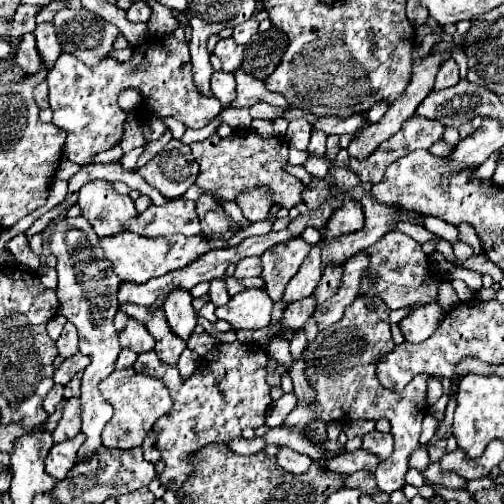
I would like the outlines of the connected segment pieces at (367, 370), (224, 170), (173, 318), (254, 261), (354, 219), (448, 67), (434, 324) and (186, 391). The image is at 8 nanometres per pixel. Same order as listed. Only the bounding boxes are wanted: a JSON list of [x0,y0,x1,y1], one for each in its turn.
[[284,296,429,492],[190,130,304,208],[164,288,196,340],[234,258,260,280],[324,196,364,240],[434,58,460,90],[400,304,444,342],[132,340,272,474]]

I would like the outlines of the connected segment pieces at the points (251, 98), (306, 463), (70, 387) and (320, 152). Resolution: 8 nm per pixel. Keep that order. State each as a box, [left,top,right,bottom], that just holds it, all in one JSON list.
[[232,70,288,108],[276,448,312,474],[64,371,83,398],[308,132,326,158]]

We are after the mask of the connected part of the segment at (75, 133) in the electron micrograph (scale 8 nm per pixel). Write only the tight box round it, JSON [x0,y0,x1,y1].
[46,28,222,164]

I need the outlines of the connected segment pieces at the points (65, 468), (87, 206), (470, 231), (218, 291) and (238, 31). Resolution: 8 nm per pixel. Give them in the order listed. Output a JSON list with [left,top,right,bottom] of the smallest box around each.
[[46,432,84,478],[80,180,138,236],[458,224,482,254],[208,278,230,306],[232,16,258,44]]

